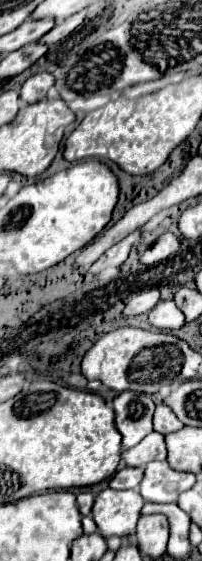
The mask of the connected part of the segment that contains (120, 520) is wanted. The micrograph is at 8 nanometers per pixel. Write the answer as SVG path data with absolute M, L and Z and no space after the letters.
M105 489L95 497L93 505L93 521L97 523L99 533L109 539L113 535L123 537L135 533L135 525L141 513L145 499L133 491L115 491Z

